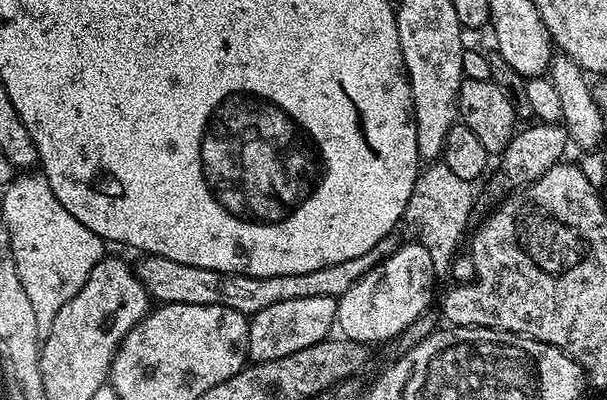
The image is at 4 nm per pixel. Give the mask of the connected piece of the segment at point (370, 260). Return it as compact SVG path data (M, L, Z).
M389 236L383 238L370 252L358 256L354 260L342 260L342 264L330 264L326 268L318 268L315 272L294 272L294 276L246 276L245 274L227 274L214 268L198 268L190 264L178 264L165 258L145 257L144 262L137 265L136 271L140 282L147 288L149 295L159 303L202 304L203 306L225 306L234 308L234 312L242 312L251 316L262 312L262 308L270 308L270 304L282 304L282 300L306 300L306 296L330 296L340 299L370 268L377 266L383 258L395 252L397 239Z

